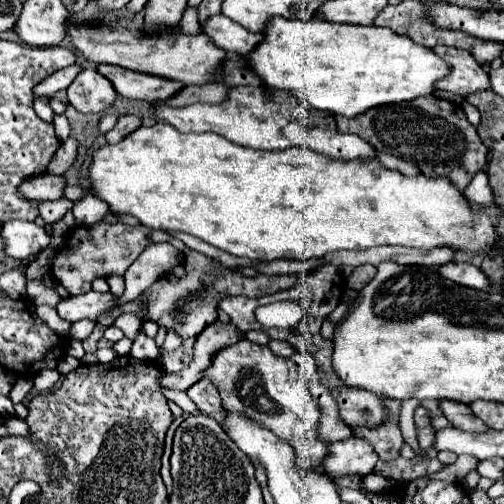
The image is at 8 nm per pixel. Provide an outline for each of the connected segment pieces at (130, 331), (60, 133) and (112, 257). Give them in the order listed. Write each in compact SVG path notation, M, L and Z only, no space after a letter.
M122 313L122 315L116 318L114 325L120 327L126 337L134 339L134 335L136 335L136 331L138 331L138 327L140 327L140 319L138 319L134 313Z
M56 115L54 117L54 127L56 127L56 137L60 141L66 141L68 135L70 135L70 123L68 123L68 119L64 115Z
M96 223L92 227L76 227L72 233L68 233L62 253L54 257L52 275L70 291L70 295L80 295L86 293L92 287L92 281L98 277L124 277L128 267L148 245L170 239L172 235L166 231L150 231L148 227L130 227L124 223Z

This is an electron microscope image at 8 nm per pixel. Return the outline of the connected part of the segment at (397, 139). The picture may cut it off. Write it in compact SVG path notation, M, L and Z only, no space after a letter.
M434 95L374 107L366 111L366 115L358 115L354 119L338 115L336 123L338 131L360 135L376 151L384 151L414 163L426 177L448 177L460 191L464 191L472 177L488 165L488 149L478 137L476 127L468 123L462 107Z

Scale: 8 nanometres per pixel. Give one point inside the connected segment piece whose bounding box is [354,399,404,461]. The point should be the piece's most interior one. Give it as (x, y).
(387, 441)

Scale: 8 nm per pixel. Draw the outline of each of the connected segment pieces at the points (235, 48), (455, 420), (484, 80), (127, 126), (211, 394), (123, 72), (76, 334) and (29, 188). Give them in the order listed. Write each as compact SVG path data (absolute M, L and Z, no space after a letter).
M224 15L208 17L202 23L200 31L206 33L216 47L238 55L244 55L246 51L250 51L250 47L254 47L254 43L258 43L258 39L262 37L260 33L250 33L244 27L238 27L238 23L226 19Z
M442 401L440 407L442 407L444 417L446 417L456 429L462 429L462 431L468 431L468 433L480 433L480 431L486 431L486 429L488 429L478 417L472 415L470 407L464 405L464 403L460 405L460 403L446 403L446 401Z
M434 47L434 53L446 63L450 63L450 73L434 83L434 89L452 91L458 95L468 95L478 89L488 89L490 79L488 73L476 63L476 59L470 55L470 51L462 51L456 47Z
M122 115L122 117L118 117L116 127L106 133L106 141L108 141L108 143L118 143L118 141L122 141L128 133L136 131L140 125L142 125L142 119L140 119L140 117L136 117L136 115Z
M200 379L198 383L194 383L194 387L190 387L190 391L186 391L186 395L196 403L198 411L212 415L222 411L222 401L218 399L218 391L216 387L208 381L208 379Z
M98 65L96 69L114 85L118 95L128 99L166 101L170 99L170 95L182 89L180 83L174 83L156 75L142 75L138 71L130 71L114 65Z
M82 319L82 321L76 321L76 323L72 323L72 329L70 329L70 337L72 339L76 339L76 341L84 341L90 333L92 333L92 329L94 329L94 321L90 321L90 319Z
M36 175L34 179L26 179L18 191L24 199L32 199L32 201L42 201L42 199L48 199L48 201L56 201L64 195L64 177L58 177L58 175Z

